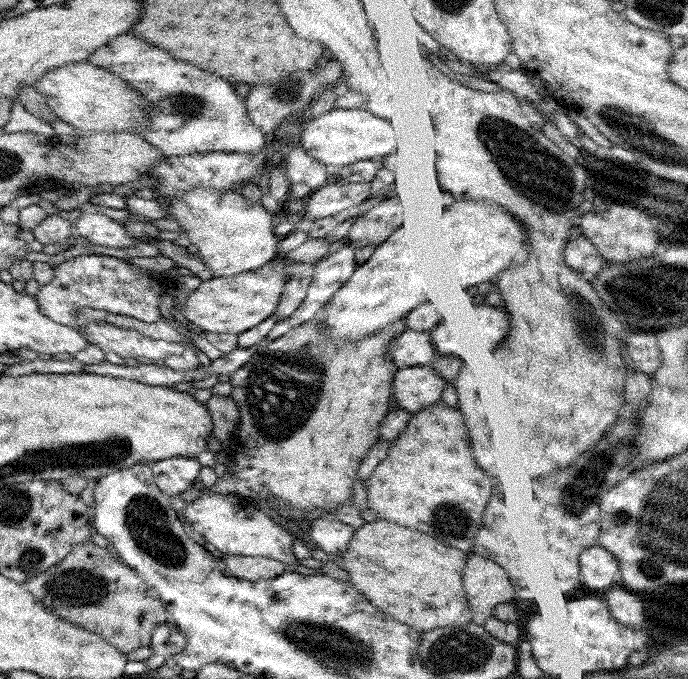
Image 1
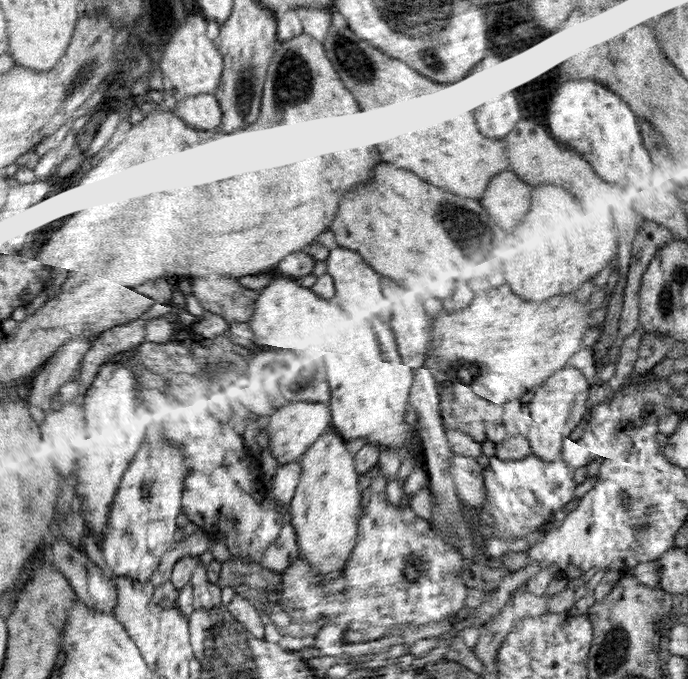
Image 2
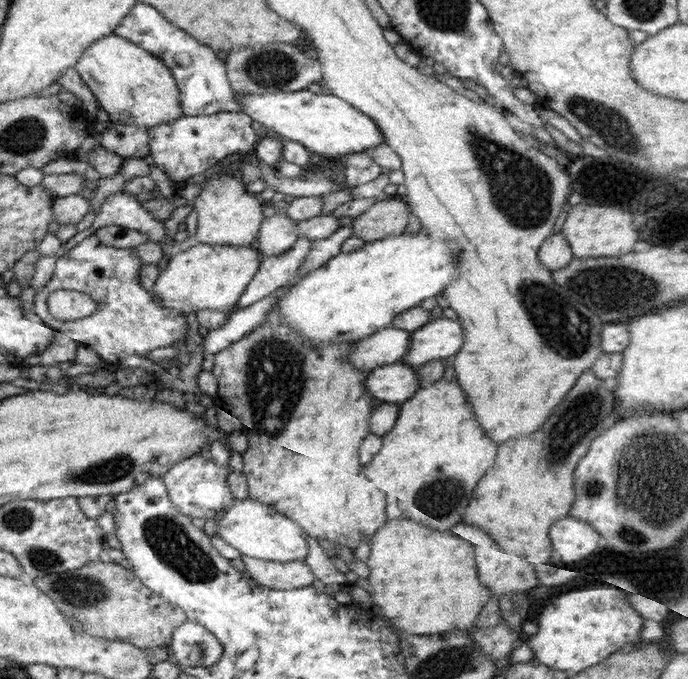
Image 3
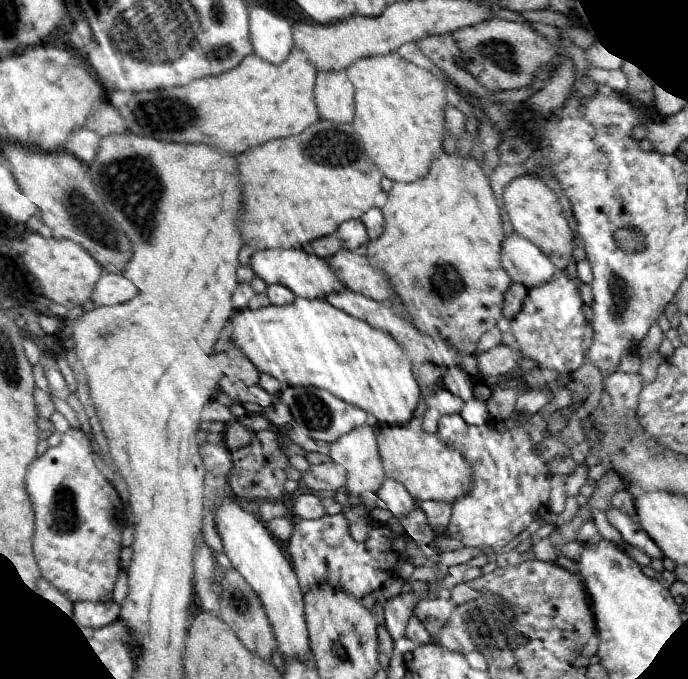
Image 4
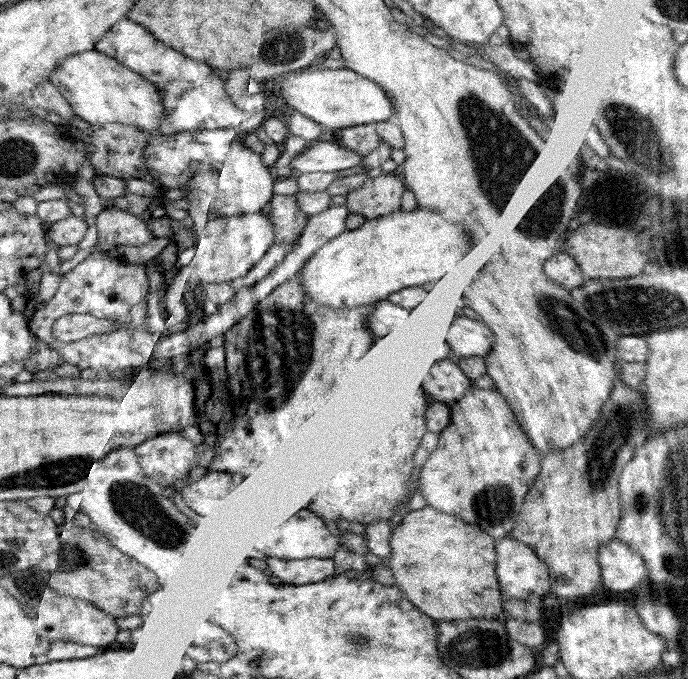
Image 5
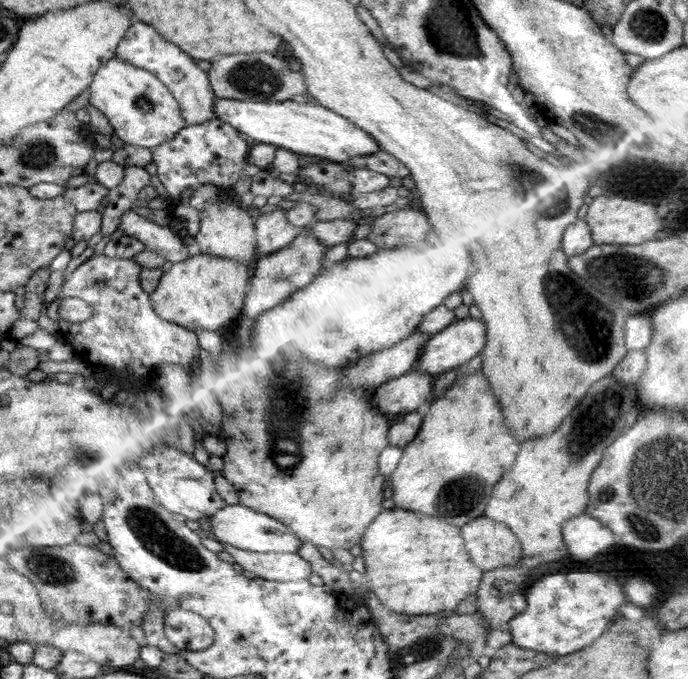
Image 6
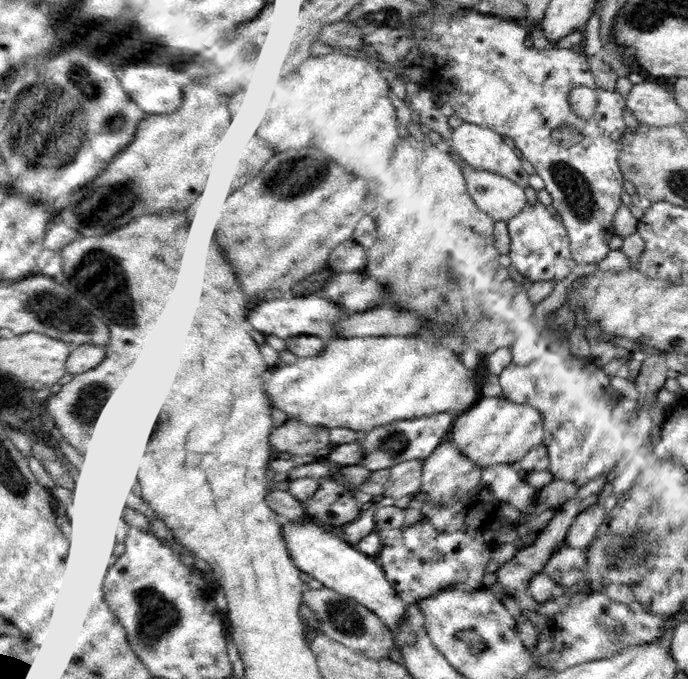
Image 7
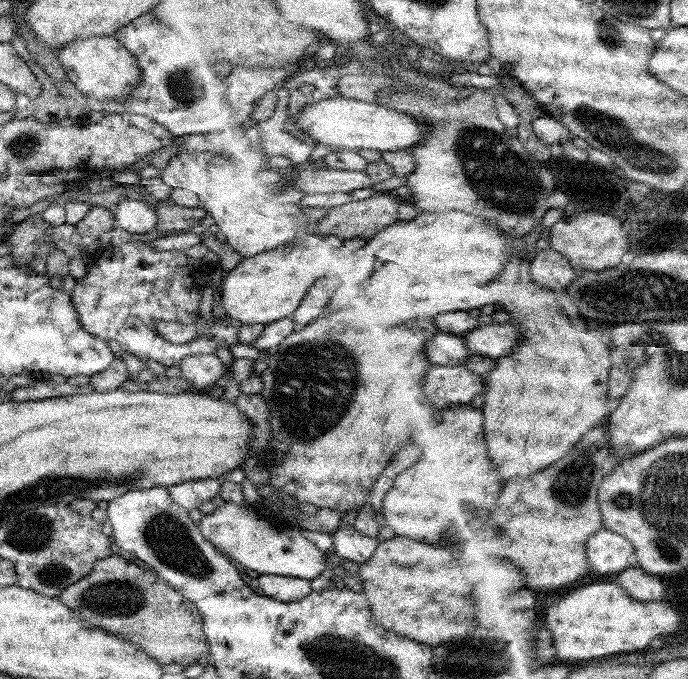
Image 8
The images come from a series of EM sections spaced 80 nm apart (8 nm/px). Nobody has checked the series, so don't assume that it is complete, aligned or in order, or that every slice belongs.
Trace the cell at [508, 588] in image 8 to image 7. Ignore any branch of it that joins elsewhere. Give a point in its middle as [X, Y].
[281, 122]

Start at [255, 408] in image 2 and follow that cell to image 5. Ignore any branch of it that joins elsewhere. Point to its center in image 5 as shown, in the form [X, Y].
[289, 221]

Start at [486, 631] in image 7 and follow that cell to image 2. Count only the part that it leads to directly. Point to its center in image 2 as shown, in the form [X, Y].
[146, 518]

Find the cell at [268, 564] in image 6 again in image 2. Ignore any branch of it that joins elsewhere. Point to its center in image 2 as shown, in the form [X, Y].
[558, 404]

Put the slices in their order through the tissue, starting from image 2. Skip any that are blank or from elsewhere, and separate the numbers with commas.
2, 4, 7, 6, 3, 5, 1, 8

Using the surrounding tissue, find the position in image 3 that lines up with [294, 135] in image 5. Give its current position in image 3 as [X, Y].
[285, 160]

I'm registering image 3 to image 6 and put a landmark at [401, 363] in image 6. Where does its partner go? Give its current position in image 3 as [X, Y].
[376, 356]

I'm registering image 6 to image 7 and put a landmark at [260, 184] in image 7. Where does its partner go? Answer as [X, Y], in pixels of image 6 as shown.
[491, 476]

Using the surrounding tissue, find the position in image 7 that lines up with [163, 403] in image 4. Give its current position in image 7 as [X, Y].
[220, 473]

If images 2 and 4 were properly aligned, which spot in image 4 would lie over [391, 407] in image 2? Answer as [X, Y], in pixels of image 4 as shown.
[412, 375]

